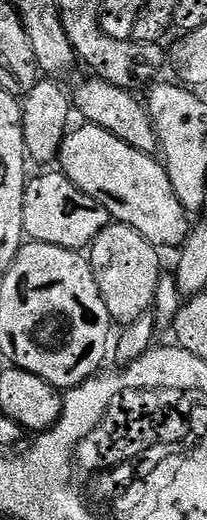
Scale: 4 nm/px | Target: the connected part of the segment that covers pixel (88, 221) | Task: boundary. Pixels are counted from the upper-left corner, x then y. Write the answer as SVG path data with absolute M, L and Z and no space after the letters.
M60 171L45 173L28 182L23 199L23 227L26 238L58 245L64 249L88 250L111 223L109 213L91 195L87 195Z

